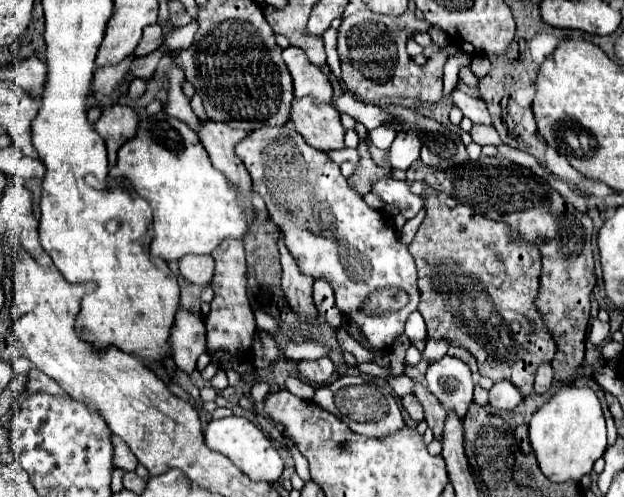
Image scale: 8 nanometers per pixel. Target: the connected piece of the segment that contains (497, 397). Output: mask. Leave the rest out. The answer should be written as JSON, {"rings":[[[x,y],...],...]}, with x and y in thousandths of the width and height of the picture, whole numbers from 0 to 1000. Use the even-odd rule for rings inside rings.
{"rings":[[[798,767],[785,783],[785,815],[795,823],[827,823],[827,815],[837,807],[837,791],[830,791],[830,779],[817,767]]]}

